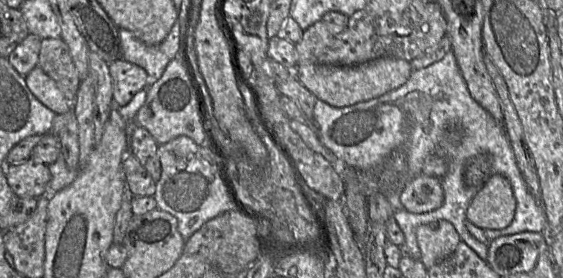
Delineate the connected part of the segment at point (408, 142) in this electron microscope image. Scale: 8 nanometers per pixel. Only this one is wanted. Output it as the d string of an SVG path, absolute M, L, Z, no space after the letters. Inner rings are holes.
M449 51L442 60L413 71L405 84L377 98L342 108L330 106L317 99L312 125L321 143L348 167L357 170L371 169L381 163L395 148L407 146L409 179L421 173L424 160L433 152L443 132L449 126L462 130L462 141L449 160L447 173L440 178L444 202L439 208L414 214L406 211L401 204L402 191L387 195L387 200L394 209L393 218L404 234L405 245L410 249L410 257L413 260L421 260L416 230L423 224L447 220L461 238L461 223L465 224L467 208L480 190L464 183L463 170L467 160L479 153L490 154L492 174L498 173L508 179L516 200L514 218L507 227L499 230L483 229L487 241L521 232L542 233L547 227L544 207L531 194L525 183L503 123L497 122L472 98L452 51Z

